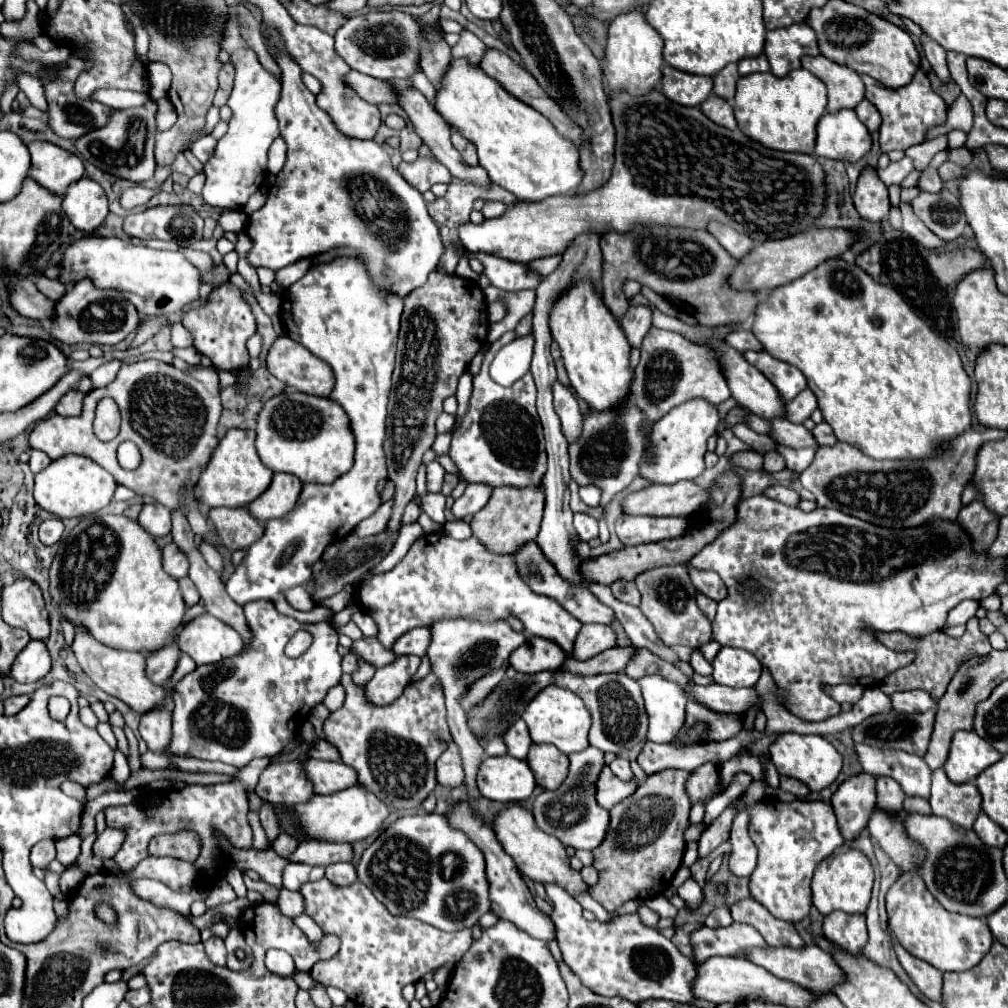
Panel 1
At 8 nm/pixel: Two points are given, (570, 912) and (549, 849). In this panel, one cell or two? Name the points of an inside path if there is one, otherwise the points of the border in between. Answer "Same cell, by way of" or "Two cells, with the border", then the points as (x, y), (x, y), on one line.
Two cells, with the border (544, 884), (560, 884), (561, 888), (564, 888), (565, 892), (569, 893), (569, 896), (573, 896)

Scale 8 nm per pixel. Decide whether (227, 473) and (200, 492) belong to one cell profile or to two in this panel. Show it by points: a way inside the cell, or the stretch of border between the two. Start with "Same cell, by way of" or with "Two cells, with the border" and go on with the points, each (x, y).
Same cell, by way of (212, 481)

